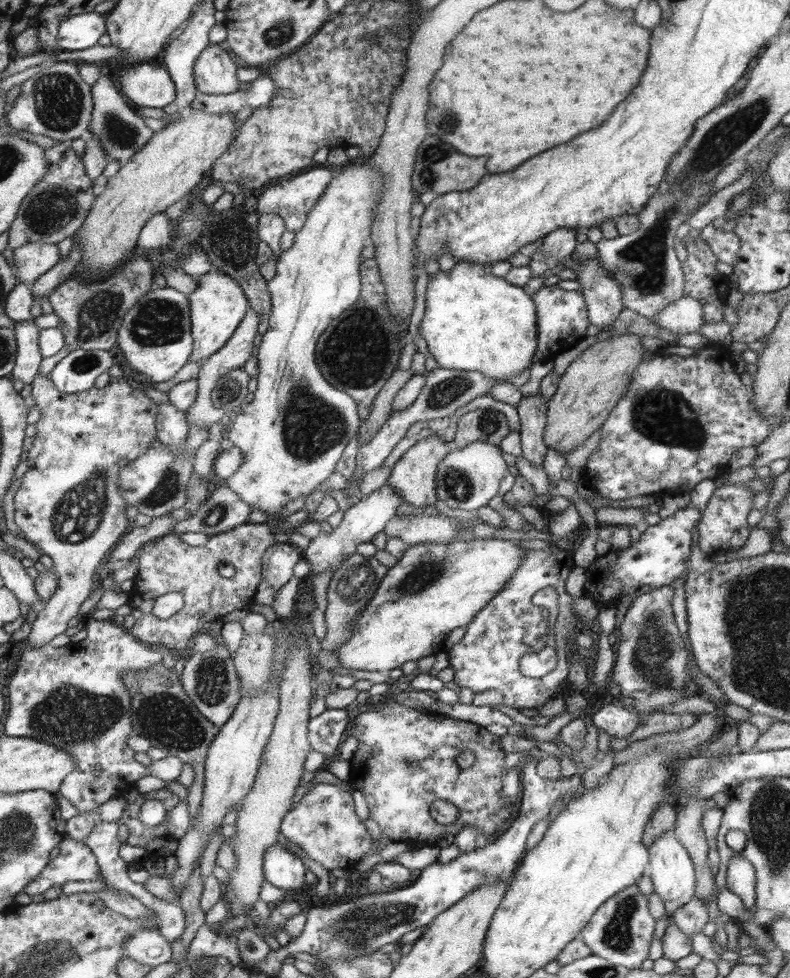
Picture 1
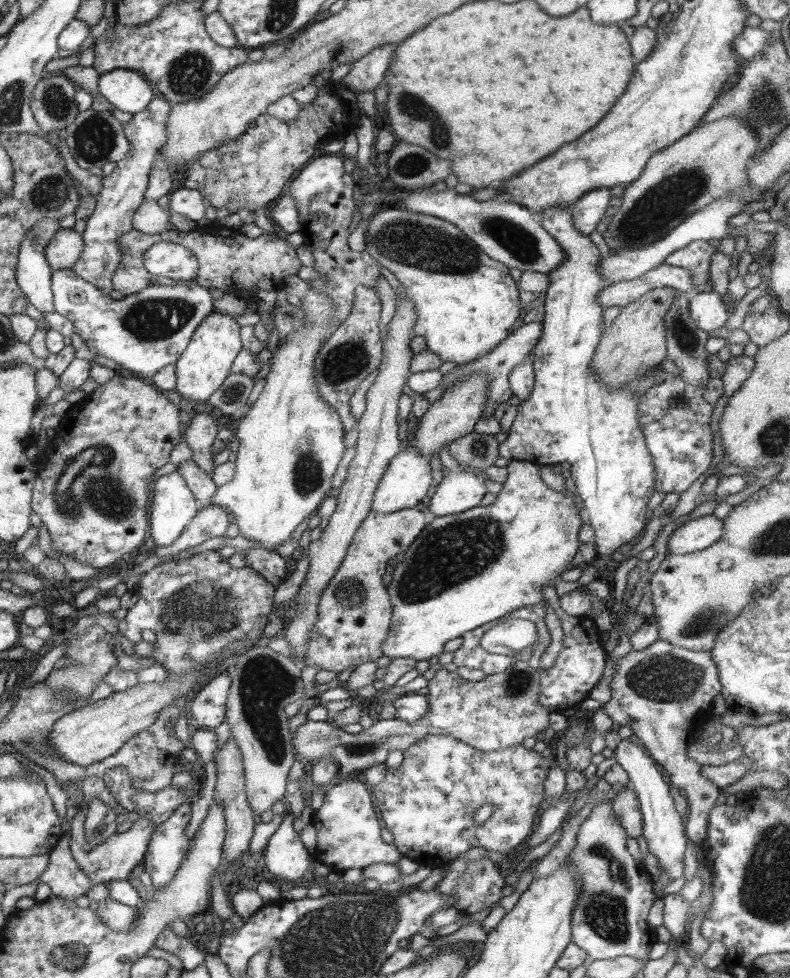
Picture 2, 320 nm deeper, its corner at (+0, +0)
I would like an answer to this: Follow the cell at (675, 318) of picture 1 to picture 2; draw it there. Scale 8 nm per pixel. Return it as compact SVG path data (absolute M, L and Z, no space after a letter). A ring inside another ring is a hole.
M716 291L696 292L689 299L689 313L692 320L707 333L722 328L729 319L727 303Z

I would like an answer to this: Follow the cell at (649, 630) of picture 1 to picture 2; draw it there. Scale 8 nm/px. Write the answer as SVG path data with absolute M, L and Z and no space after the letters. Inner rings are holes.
M657 640L643 651L632 650L615 659L612 699L599 707L613 722L632 728L668 781L681 790L688 802L686 837L693 843L704 844L709 813L721 789L706 780L700 772L701 765L688 757L687 750L700 728L713 717L714 697L722 691L711 651L688 650Z

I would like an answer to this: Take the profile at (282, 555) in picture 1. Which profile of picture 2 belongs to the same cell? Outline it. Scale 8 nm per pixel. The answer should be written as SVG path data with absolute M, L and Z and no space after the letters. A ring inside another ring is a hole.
M260 546L245 549L244 556L248 567L254 569L262 579L274 587L278 588L280 584L286 582L286 558L283 556Z

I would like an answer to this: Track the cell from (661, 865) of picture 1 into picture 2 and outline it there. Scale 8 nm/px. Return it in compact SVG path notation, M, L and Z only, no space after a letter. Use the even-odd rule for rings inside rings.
M622 739L613 756L616 756L617 763L628 773L629 786L637 794L643 816L643 836L648 843L649 852L658 857L659 866L666 869L672 880L680 879L684 870L684 851L687 849L689 839L684 830L685 821L682 821L683 817L674 807L666 775L648 753L644 753L640 746L628 739Z

